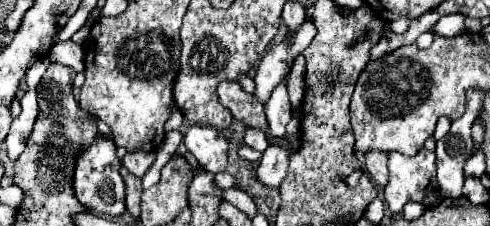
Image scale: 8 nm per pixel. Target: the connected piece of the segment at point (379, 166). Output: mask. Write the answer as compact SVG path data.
M370 151L366 153L366 171L372 175L378 187L386 187L388 183L388 153Z

